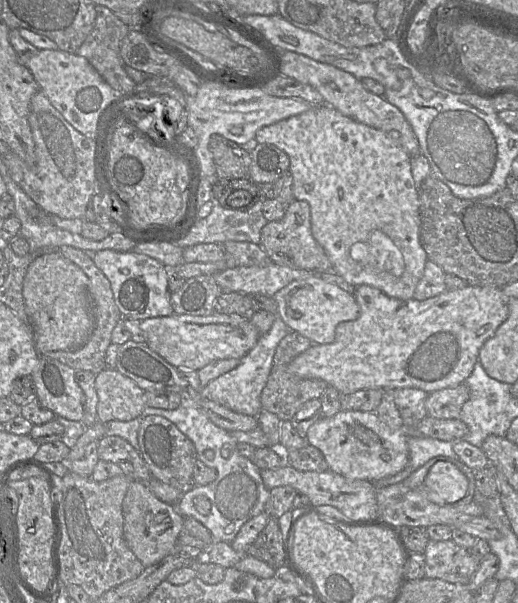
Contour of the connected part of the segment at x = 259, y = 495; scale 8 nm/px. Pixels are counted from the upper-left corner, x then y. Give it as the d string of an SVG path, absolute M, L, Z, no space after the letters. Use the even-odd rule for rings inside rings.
M181 399L180 406L173 410L145 407L142 415L159 415L171 421L193 442L197 458L206 466L216 470L214 481L204 486L195 486L183 494L176 504L171 505L183 517L192 517L207 528L213 537L213 543L231 544L243 524L266 510L270 490L262 481L260 469L239 453L238 442L231 434L233 431L215 425L188 399ZM198 496L205 496L210 502L210 511L207 515L199 513L194 505L194 499Z

